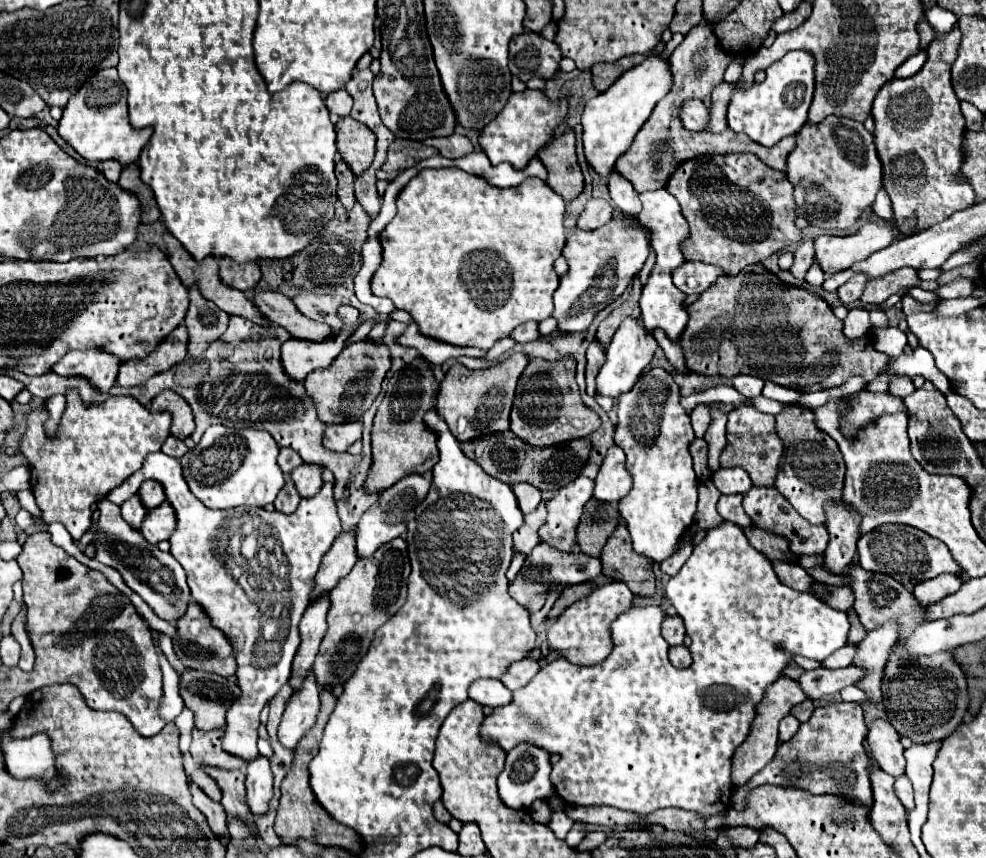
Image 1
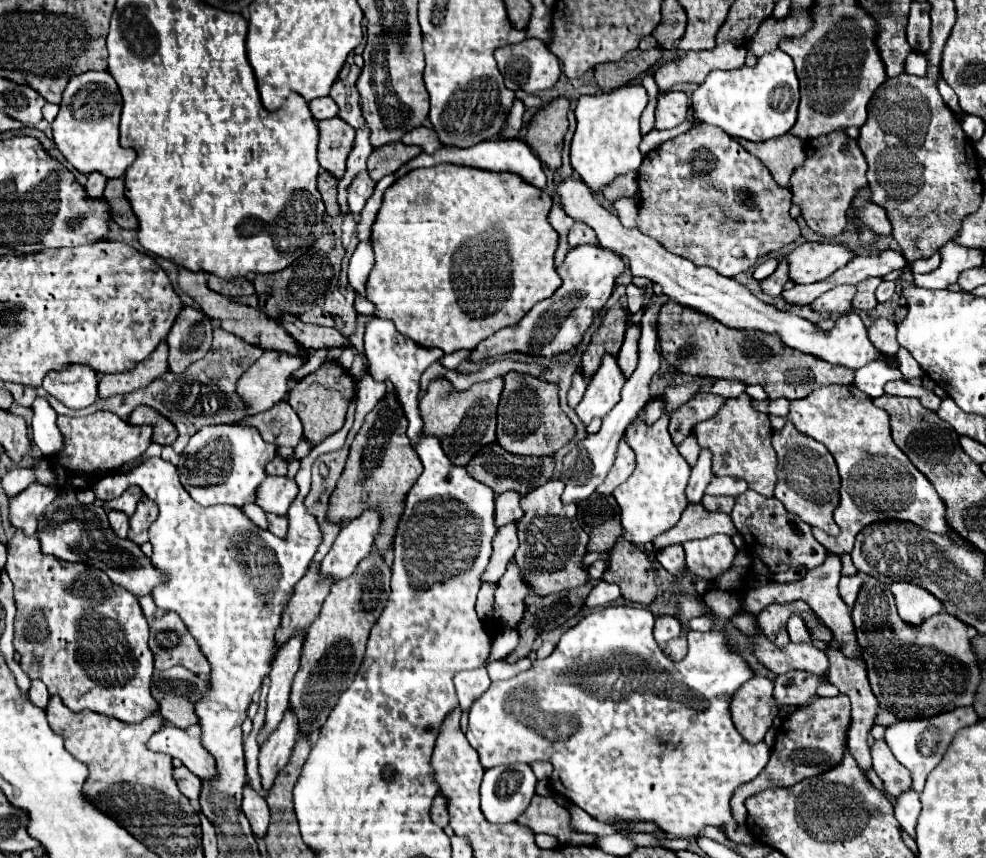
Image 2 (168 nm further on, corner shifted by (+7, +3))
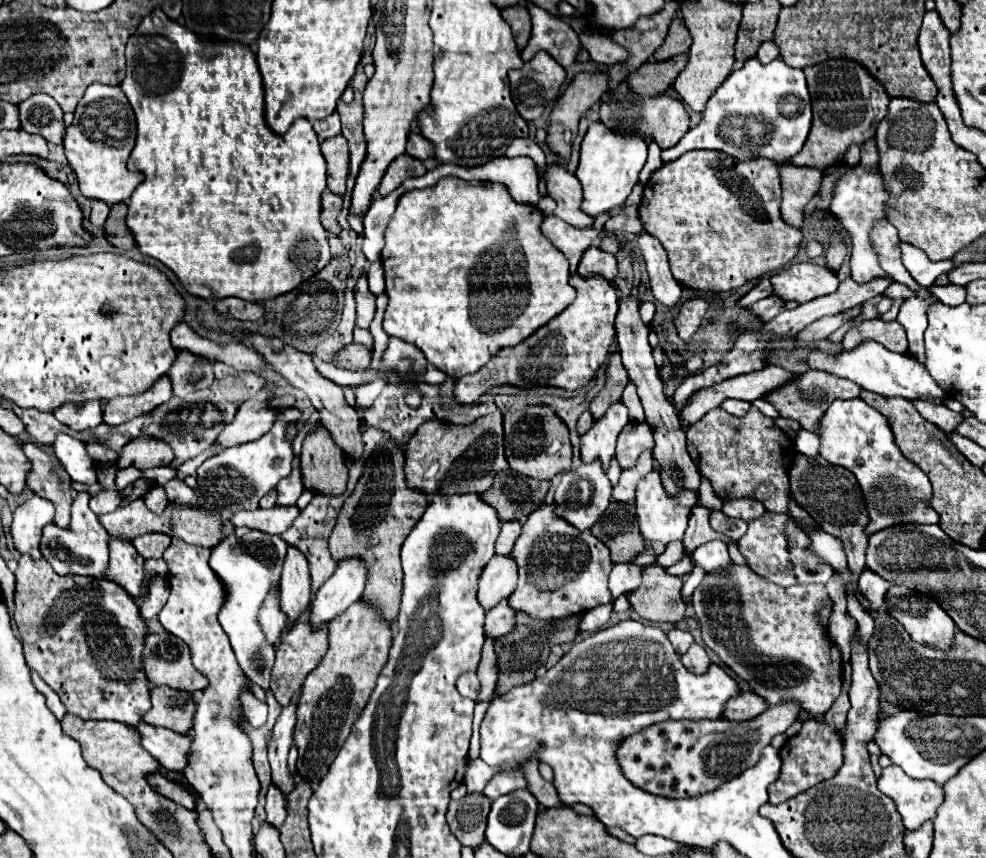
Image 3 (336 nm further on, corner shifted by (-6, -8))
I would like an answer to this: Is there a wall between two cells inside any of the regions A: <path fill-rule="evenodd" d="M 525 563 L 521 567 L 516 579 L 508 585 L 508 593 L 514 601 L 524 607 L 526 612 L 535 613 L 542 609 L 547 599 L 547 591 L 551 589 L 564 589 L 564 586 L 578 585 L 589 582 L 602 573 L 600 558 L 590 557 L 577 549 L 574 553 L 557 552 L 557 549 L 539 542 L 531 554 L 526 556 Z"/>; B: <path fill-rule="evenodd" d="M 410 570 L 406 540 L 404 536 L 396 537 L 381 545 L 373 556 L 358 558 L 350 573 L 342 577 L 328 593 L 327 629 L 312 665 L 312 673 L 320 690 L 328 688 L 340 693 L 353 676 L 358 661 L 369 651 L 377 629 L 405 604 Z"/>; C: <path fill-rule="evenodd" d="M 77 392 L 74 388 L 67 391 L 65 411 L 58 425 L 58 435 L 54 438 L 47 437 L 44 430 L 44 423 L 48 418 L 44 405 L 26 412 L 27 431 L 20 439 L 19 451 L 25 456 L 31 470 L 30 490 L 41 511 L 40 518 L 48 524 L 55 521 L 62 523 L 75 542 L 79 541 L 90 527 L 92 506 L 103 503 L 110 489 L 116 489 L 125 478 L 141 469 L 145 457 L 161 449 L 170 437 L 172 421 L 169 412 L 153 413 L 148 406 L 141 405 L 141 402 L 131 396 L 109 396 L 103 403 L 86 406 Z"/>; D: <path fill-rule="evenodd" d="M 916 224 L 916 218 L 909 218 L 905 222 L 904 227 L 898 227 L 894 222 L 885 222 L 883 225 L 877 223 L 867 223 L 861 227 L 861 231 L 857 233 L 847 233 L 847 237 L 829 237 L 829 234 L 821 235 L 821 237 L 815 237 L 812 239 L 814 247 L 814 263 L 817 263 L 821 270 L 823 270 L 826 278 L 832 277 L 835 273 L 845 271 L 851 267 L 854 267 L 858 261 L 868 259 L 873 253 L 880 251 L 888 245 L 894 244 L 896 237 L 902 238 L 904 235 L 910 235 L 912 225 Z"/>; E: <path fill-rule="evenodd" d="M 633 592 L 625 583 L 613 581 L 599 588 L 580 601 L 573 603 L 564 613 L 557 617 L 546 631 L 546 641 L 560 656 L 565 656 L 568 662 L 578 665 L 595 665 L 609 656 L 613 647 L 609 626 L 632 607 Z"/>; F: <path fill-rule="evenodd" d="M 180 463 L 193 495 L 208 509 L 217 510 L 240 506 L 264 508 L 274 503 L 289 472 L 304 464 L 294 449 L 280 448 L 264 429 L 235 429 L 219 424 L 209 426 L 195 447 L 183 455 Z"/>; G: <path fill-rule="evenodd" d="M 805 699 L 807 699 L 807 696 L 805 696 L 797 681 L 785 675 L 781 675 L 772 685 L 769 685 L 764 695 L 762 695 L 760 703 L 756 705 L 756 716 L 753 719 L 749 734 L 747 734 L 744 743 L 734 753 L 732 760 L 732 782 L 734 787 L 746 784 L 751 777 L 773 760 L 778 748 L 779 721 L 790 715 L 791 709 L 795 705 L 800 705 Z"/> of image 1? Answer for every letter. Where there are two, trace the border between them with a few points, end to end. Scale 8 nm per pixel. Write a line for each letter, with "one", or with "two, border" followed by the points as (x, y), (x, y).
A: one
B: one
C: one
D: one
E: one
F: two, border (280, 448), (277, 455), (277, 464), (286, 475)
G: one

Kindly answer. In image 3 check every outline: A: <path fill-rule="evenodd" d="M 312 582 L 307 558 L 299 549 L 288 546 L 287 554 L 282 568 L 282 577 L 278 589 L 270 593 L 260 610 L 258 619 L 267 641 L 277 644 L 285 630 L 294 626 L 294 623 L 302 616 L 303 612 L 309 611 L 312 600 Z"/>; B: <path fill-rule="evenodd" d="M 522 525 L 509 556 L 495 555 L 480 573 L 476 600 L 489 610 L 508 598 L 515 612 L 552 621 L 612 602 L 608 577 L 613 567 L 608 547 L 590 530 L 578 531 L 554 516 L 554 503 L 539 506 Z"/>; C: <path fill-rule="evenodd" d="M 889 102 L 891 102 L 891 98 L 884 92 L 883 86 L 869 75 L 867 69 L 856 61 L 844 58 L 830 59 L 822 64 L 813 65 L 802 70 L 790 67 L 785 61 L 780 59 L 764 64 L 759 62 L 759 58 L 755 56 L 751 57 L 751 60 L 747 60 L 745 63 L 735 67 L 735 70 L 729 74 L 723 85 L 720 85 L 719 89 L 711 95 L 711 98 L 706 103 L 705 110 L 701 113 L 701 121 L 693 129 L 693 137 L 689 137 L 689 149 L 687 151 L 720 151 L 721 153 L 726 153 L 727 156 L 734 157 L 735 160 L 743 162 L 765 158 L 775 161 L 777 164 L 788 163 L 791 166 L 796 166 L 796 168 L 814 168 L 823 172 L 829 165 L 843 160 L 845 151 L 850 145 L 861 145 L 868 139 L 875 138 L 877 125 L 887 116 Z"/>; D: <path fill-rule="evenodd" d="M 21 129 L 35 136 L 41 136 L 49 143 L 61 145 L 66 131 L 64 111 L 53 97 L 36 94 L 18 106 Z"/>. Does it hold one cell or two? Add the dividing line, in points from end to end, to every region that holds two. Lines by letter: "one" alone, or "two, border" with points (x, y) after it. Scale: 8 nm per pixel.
A: two, border (278, 589), (277, 600), (279, 610), (286, 617), (285, 629)
B: two, border (509, 556), (515, 564), (517, 580), (508, 597)
C: two, border (804, 70), (803, 73), (811, 105), (811, 123), (802, 146), (788, 162)
D: one

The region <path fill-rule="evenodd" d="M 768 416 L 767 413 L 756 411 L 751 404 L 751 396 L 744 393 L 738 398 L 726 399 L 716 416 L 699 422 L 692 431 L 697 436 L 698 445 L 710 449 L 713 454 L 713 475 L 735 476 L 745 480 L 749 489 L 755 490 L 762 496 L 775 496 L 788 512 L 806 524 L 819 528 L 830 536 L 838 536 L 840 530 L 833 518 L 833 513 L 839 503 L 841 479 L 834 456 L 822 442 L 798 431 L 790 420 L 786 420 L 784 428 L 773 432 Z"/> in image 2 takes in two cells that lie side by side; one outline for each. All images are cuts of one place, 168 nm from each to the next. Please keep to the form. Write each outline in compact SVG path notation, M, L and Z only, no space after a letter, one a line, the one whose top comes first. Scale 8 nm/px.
M744 393L738 398L726 399L716 416L699 422L692 431L697 436L698 445L710 449L713 454L713 475L738 477L745 480L749 489L771 497L777 484L777 454L771 443L773 430L768 416L756 411L751 396Z
M786 420L783 427L771 434L772 447L777 454L777 484L774 496L795 517L836 537L840 530L833 513L839 503L841 479L835 458L822 442L798 431L790 420Z

